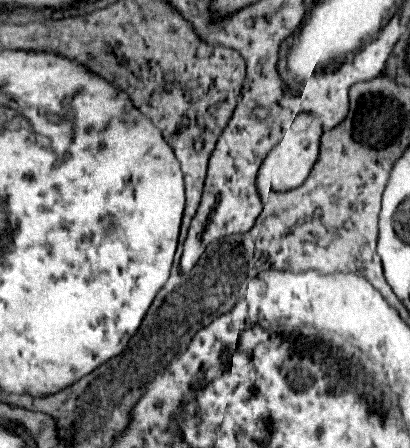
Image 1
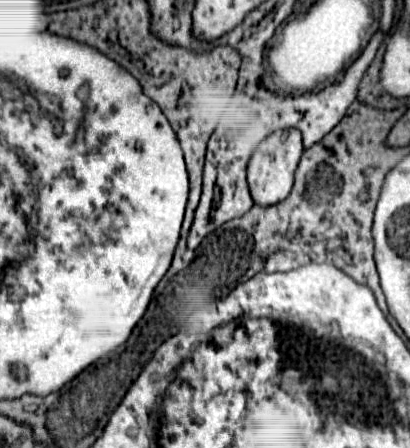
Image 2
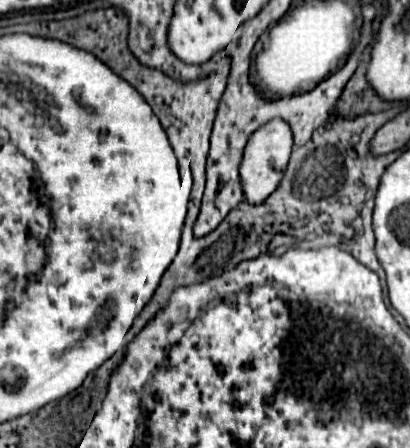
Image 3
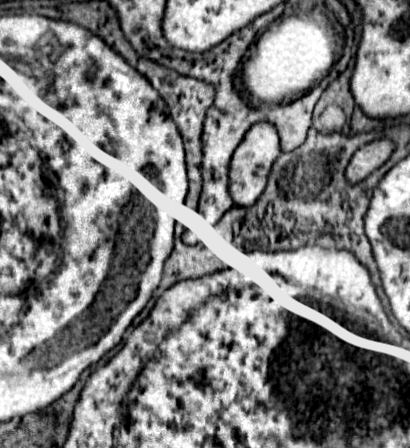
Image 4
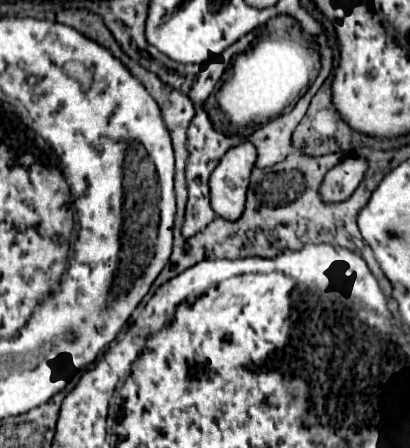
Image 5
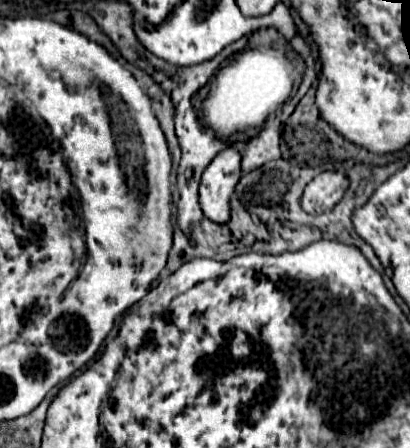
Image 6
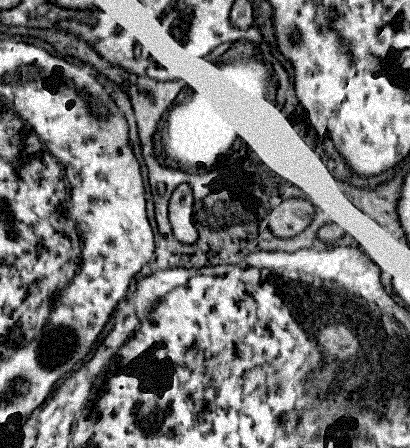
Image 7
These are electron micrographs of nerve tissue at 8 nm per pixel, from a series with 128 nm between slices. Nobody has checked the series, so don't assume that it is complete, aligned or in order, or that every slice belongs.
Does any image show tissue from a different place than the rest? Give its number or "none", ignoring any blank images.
none

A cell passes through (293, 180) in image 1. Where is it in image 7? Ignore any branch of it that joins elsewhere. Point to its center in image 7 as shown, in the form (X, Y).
(181, 220)

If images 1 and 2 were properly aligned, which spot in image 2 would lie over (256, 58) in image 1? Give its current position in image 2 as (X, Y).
(259, 48)

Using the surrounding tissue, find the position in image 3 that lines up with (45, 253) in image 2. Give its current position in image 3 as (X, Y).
(41, 262)

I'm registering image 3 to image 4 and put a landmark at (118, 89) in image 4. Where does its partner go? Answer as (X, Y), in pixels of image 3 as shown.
(111, 103)

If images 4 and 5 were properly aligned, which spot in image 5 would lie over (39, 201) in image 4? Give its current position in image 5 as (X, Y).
(43, 195)

